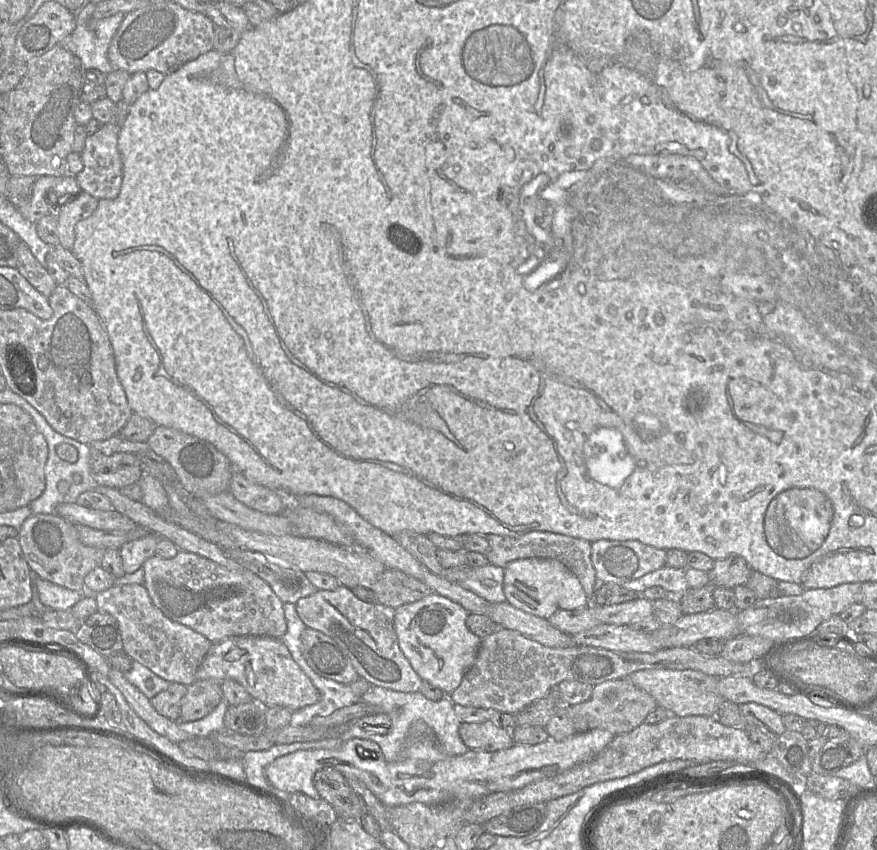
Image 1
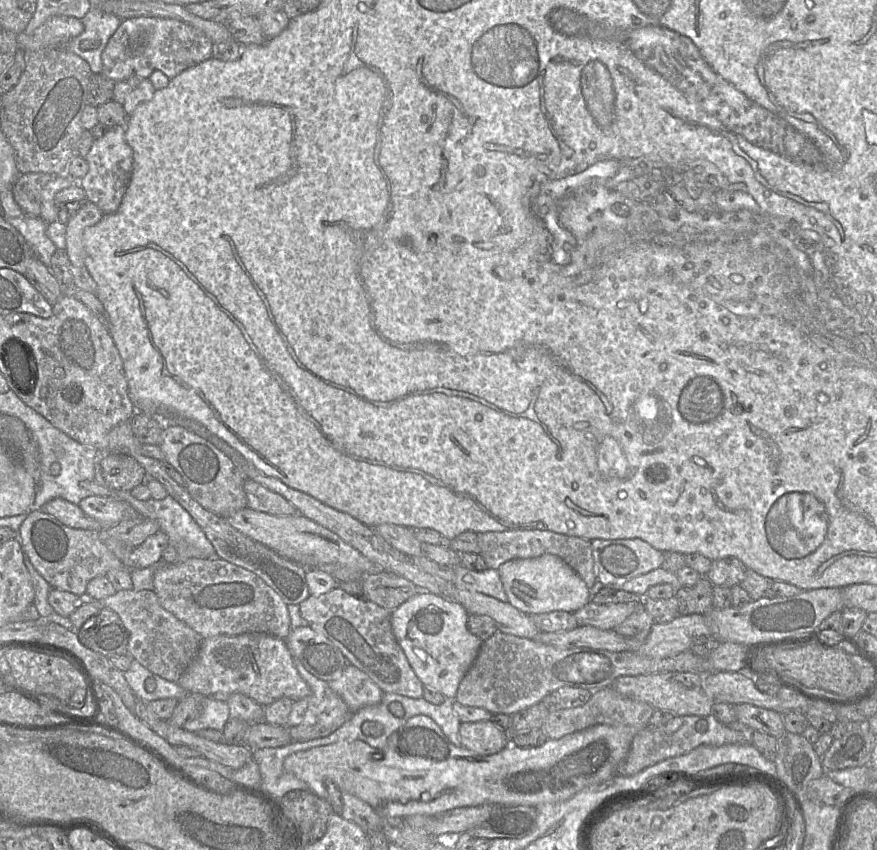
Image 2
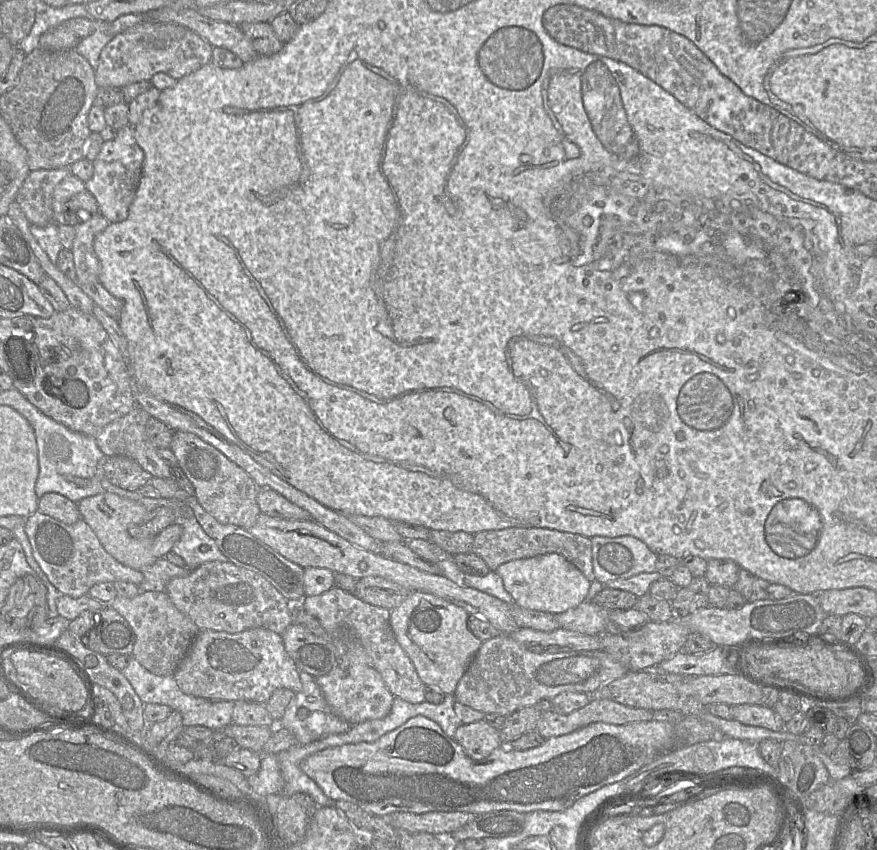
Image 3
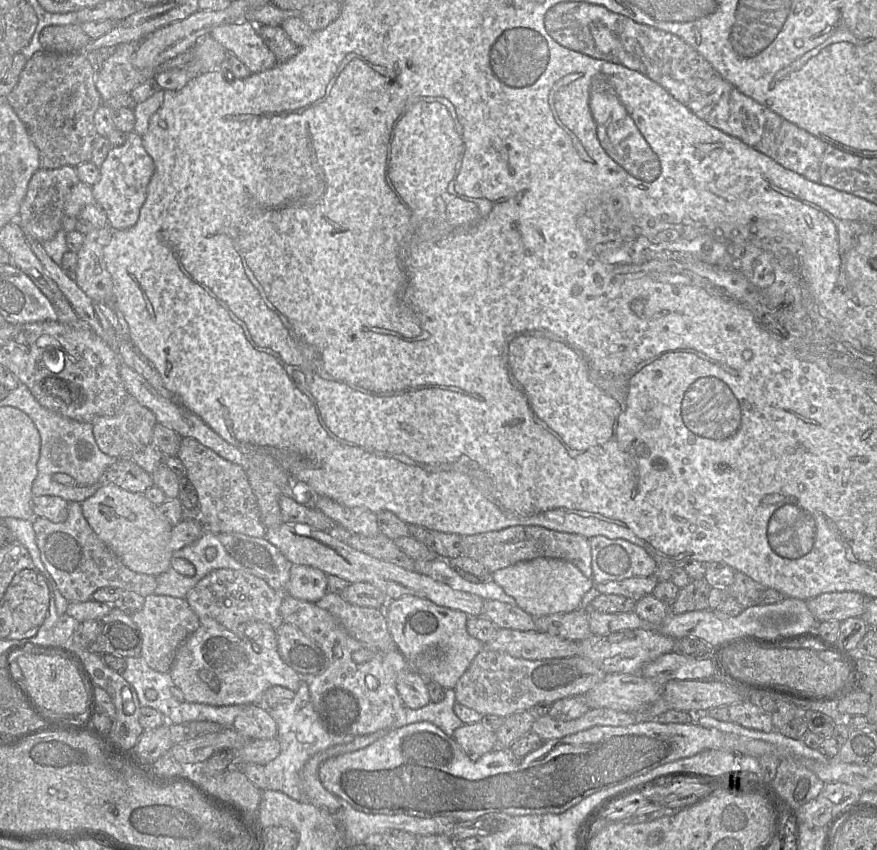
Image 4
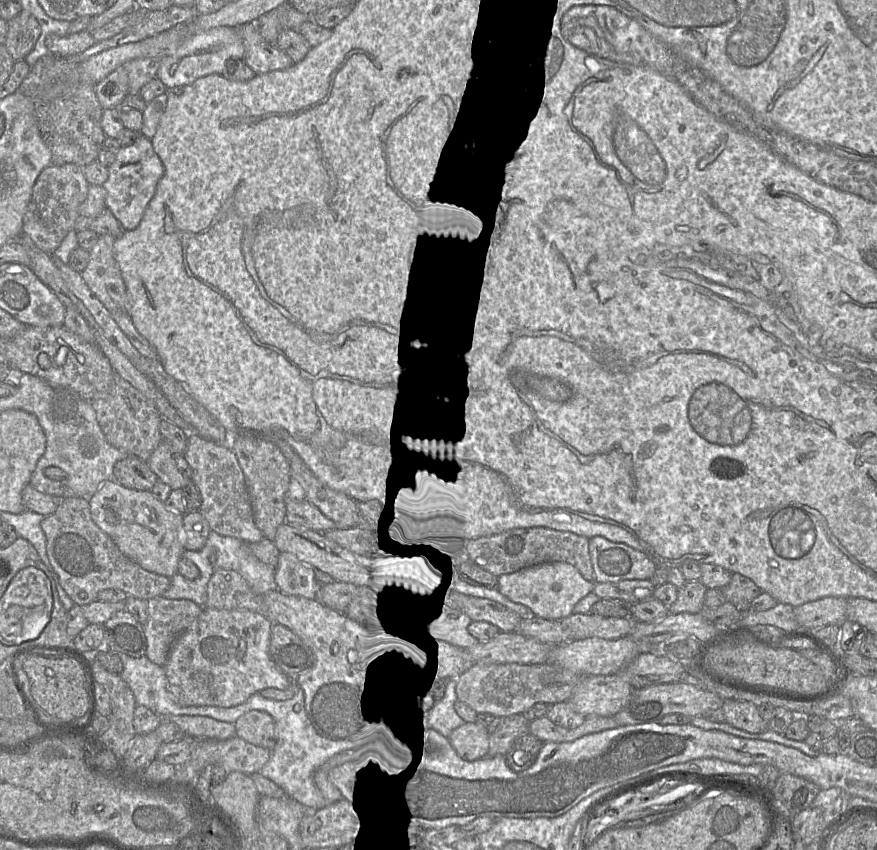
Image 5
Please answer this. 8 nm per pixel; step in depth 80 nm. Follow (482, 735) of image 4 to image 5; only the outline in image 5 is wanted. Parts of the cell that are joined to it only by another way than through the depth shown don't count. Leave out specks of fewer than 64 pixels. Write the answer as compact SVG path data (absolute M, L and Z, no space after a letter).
M465 722L454 729L449 740L457 754L466 761L478 760L488 754L490 734L477 722Z

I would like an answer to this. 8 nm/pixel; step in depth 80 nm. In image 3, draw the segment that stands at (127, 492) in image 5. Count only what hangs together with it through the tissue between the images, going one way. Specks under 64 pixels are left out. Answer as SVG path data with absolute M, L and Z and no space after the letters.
M103 491L82 499L78 503L78 509L81 517L95 532L104 549L122 564L143 571L158 559L153 555L154 537L137 539L131 537L128 532L129 527L148 520L150 511L144 505L118 494Z

